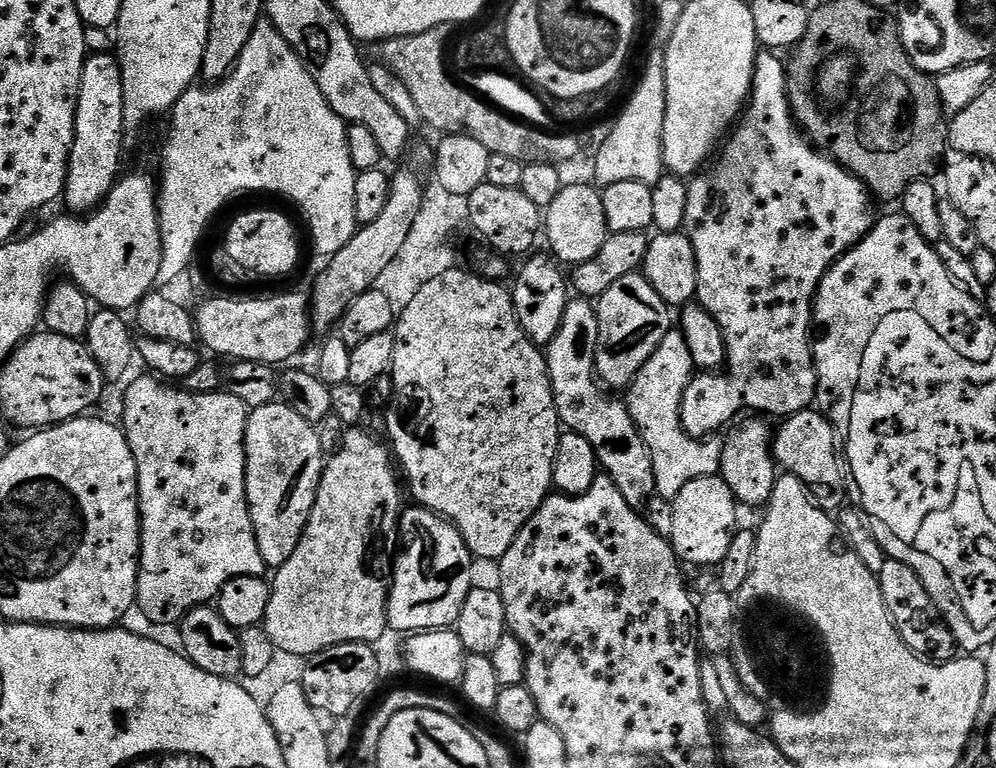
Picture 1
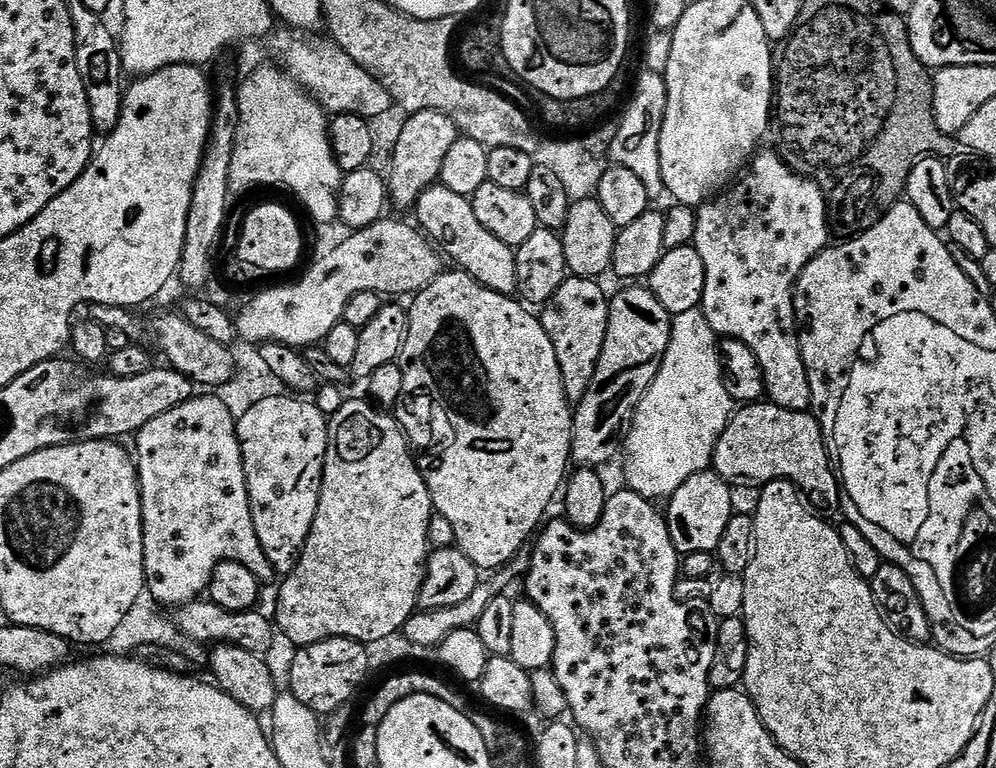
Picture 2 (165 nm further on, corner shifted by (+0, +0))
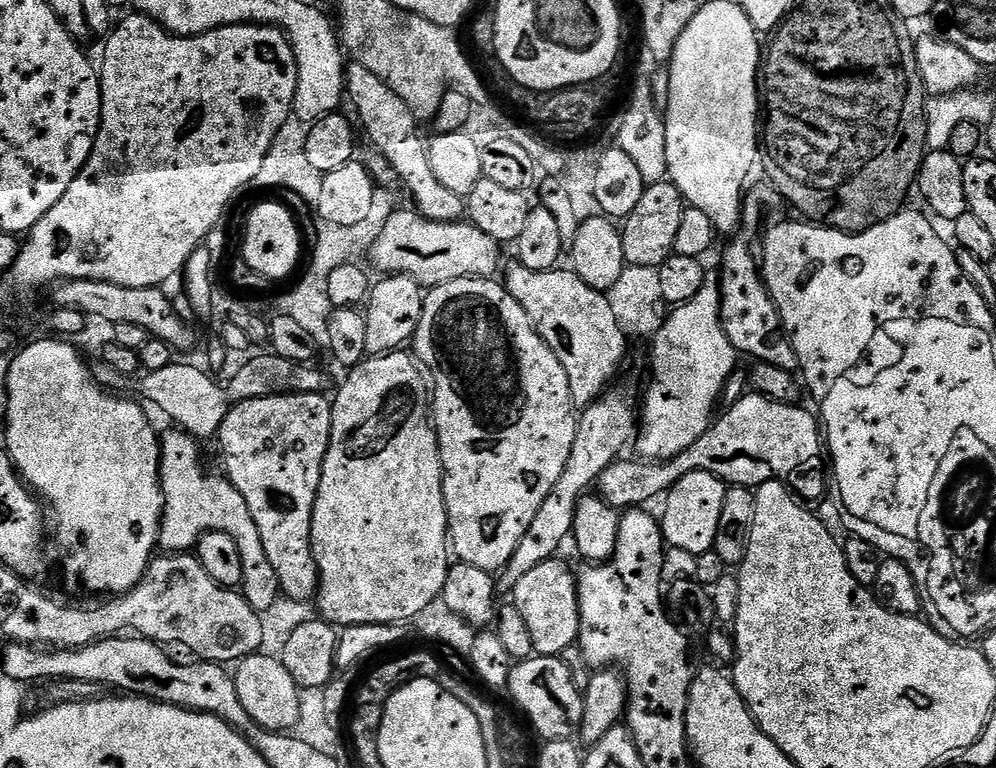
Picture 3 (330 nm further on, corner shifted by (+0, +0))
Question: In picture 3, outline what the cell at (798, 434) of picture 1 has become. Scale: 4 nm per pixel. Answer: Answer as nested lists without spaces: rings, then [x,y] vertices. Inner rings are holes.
[[[745,394],[739,400],[729,403],[724,408],[725,412],[720,412],[705,433],[680,456],[667,462],[641,462],[636,458],[617,460],[600,476],[598,495],[612,508],[631,510],[648,506],[655,496],[663,497],[686,474],[709,472],[724,481],[725,485],[750,489],[771,480],[783,480],[801,501],[820,500],[824,496],[824,472],[826,476],[826,460],[822,455],[822,428],[815,415],[812,417],[806,409],[800,407],[799,403],[783,404],[768,396]]]

